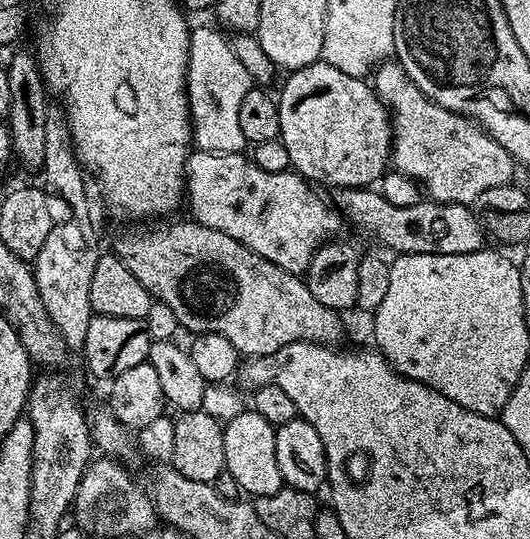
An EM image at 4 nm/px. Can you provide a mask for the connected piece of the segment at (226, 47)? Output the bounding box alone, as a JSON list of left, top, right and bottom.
[186,28,252,153]

